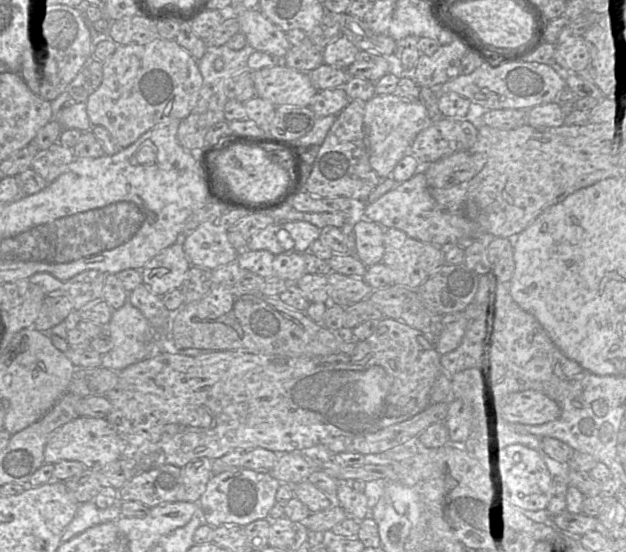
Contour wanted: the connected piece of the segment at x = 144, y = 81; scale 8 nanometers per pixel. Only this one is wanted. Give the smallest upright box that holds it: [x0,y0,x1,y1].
[85,37,203,148]

